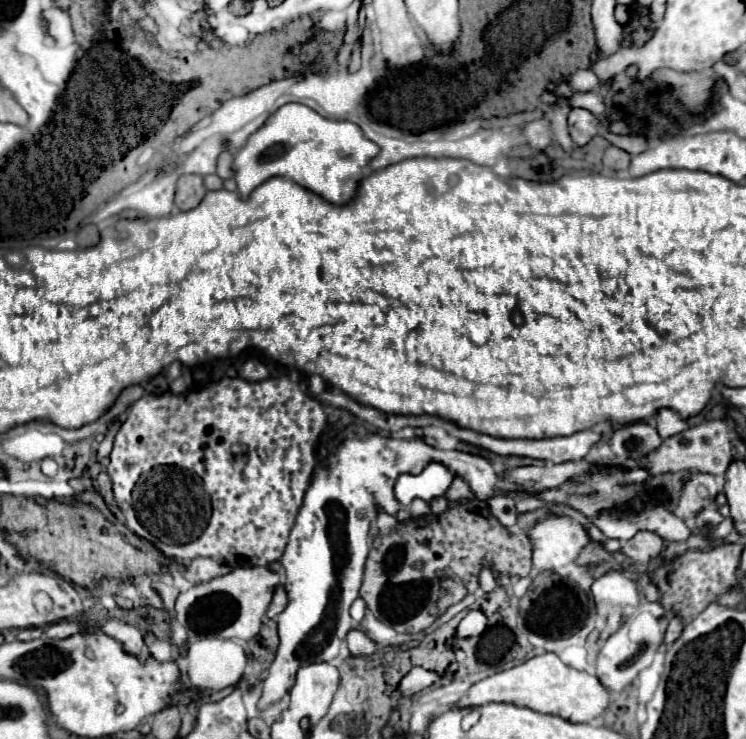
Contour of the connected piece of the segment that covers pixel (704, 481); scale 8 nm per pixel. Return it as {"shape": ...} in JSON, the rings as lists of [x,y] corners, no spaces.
{"shape":[[[689,473],[685,475],[685,479],[687,483],[683,487],[679,507],[675,509],[677,517],[689,519],[689,517],[697,517],[699,511],[703,509],[717,507],[715,497],[721,493],[721,489],[717,487],[713,475],[709,477],[707,473]]]}

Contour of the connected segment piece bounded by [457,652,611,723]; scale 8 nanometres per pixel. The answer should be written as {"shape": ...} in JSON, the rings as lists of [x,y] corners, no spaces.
{"shape":[[[548,652],[545,655],[533,657],[509,671],[491,675],[483,681],[475,683],[469,689],[467,697],[463,697],[457,705],[471,707],[471,705],[485,705],[491,701],[495,701],[495,703],[505,701],[505,703],[529,707],[539,713],[563,717],[571,723],[589,723],[609,707],[611,691],[607,691],[607,687],[603,687],[603,683],[599,683],[599,679],[595,675],[577,671],[577,669],[561,663],[561,659],[554,652]]]}

